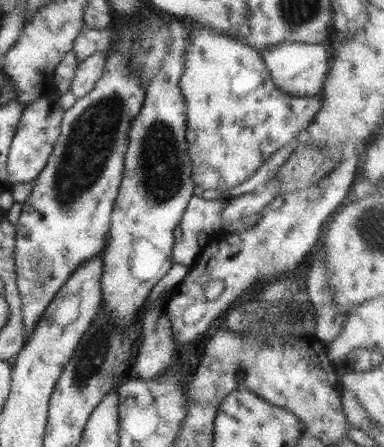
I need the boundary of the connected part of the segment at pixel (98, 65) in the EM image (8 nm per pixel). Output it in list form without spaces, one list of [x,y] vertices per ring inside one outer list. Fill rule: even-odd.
[[[95,52],[78,63],[75,78],[72,80],[72,88],[70,88],[70,92],[76,99],[88,96],[94,90],[96,82],[104,74],[104,65],[107,57],[108,54],[106,52]]]

